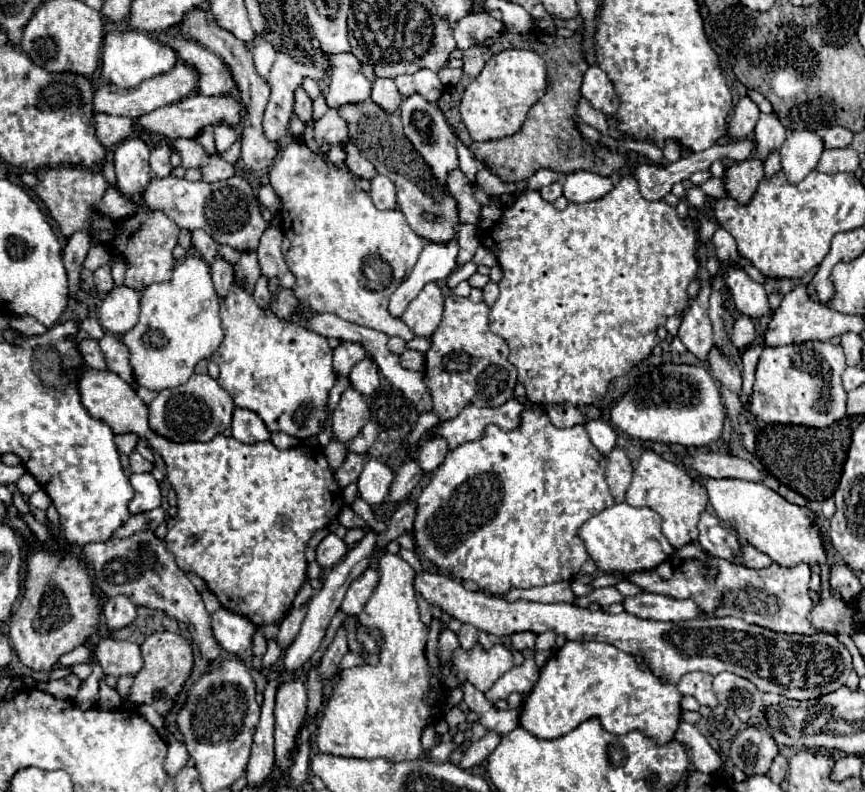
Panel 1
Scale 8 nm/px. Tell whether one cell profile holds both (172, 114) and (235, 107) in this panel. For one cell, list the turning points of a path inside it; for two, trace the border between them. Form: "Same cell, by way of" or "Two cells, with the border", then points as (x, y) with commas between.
Same cell, by way of (185, 118)

